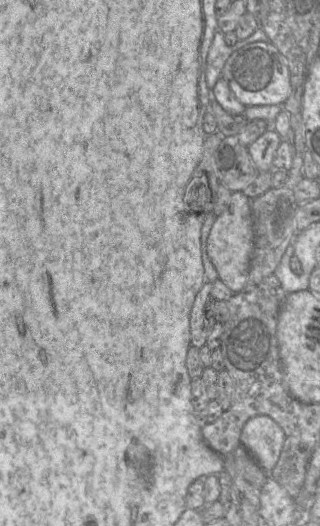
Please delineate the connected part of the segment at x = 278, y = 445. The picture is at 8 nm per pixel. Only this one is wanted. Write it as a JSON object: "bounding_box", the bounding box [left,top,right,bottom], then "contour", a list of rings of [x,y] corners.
{"bounding_box":[240,415,285,473],"contour":[[[266,415],[249,419],[240,436],[241,445],[256,458],[267,473],[275,467],[285,439],[282,428]]]}

